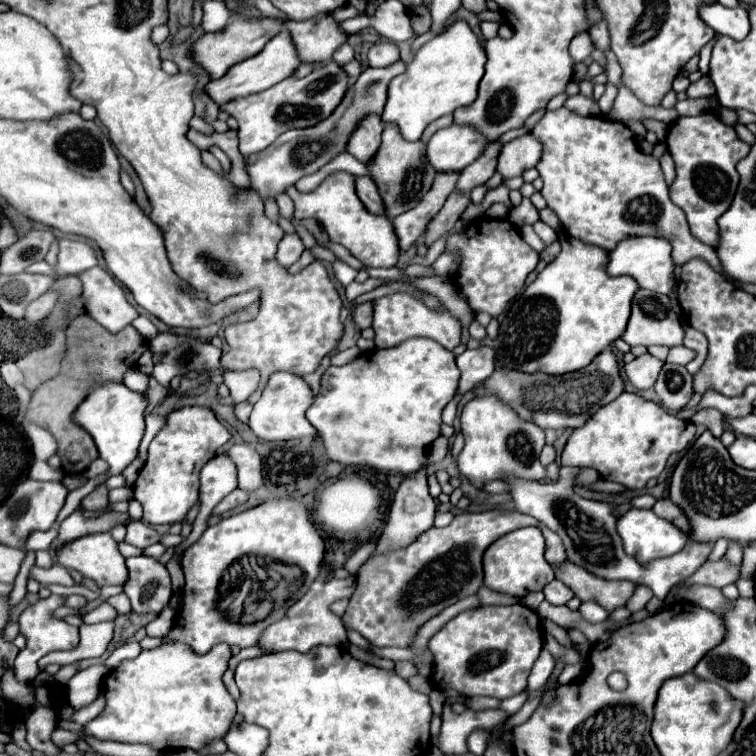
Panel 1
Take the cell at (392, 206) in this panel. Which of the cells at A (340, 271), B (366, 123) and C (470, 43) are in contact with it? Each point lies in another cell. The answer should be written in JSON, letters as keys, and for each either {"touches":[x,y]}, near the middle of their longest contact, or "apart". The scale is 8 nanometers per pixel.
{"A":"apart","B":{"touches":[379,145]},"C":{"touches":[400,133]}}

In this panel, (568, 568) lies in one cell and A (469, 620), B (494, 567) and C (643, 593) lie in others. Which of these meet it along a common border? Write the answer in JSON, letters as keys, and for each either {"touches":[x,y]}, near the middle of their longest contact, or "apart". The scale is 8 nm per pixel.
{"A":"apart","B":{"touches":[552,570]},"C":{"touches":[630,596]}}

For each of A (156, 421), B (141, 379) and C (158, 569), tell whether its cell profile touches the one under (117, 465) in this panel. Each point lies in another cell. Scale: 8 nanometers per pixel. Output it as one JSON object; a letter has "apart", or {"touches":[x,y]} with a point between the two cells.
{"A":{"touches":[142,436]},"B":{"touches":[133,389]},"C":"apart"}

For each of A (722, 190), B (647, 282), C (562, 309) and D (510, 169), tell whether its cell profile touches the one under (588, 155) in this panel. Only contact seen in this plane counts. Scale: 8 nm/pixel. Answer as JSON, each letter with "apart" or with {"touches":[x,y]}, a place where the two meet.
{"A":{"touches":[687,220]},"B":{"touches":[652,236]},"C":{"touches":[583,242]},"D":{"touches":[540,146]}}

